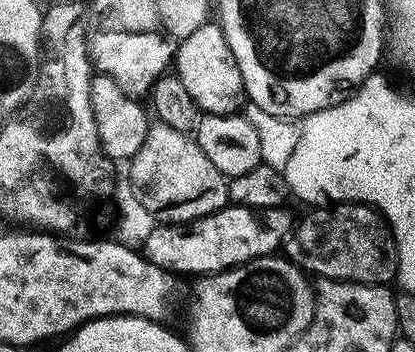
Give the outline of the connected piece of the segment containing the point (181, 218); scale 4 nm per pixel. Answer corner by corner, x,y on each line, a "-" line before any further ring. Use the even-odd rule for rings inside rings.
162,124
150,127
141,150
133,162
133,188
142,205
151,214
156,223
168,226
183,226
187,222
196,222
205,216
221,212
231,202
229,179
217,170
216,165
202,151
196,139
189,134
182,134

